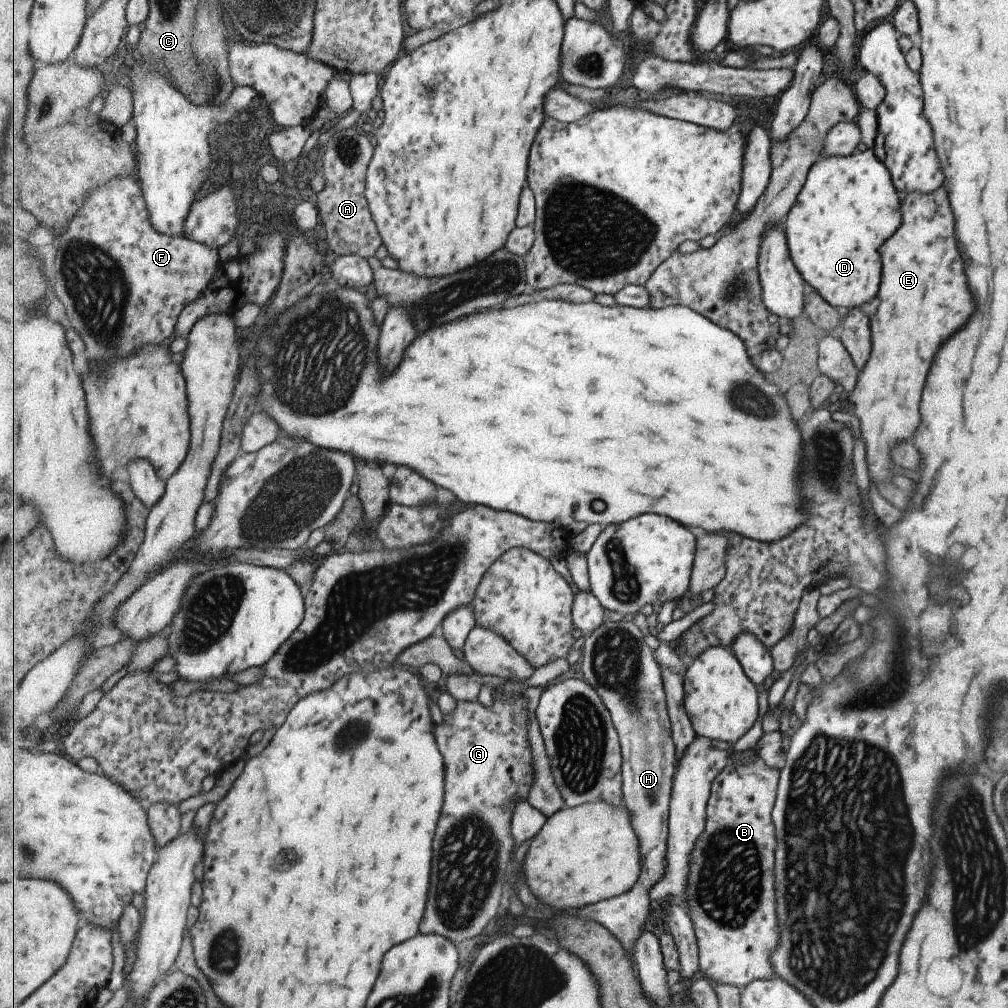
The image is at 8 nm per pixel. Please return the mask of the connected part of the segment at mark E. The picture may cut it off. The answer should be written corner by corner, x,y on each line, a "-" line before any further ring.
943,188
935,192
921,194
911,192
901,196
901,226
897,226
895,234
885,240
883,248
879,248
881,256
881,284
879,284
879,306
870,322
870,351
866,363
856,376
856,383
848,400
856,416
856,424
865,452
867,476
877,487
882,481
887,482
891,472
889,448
911,438
913,430
919,426
919,396
923,390
925,374
929,372
929,362
933,360
937,346
943,344
955,330
959,330
975,310
973,298
967,288
967,280
963,274
963,262
955,248
953,236
953,214
947,204
947,194

